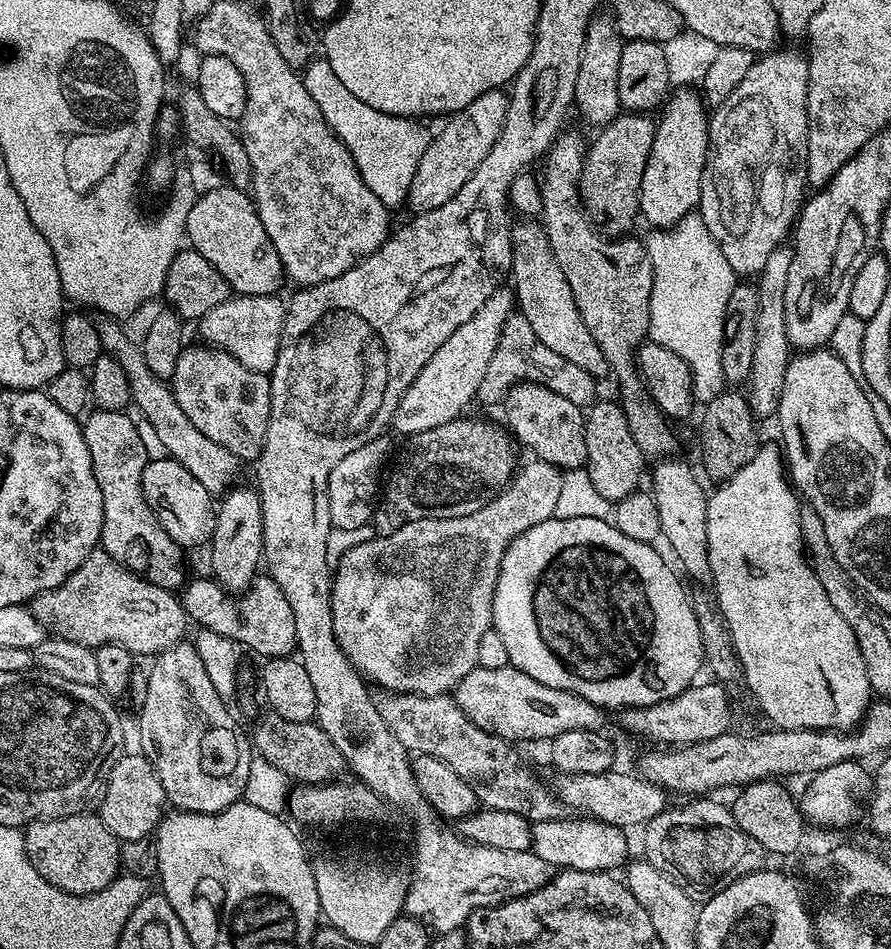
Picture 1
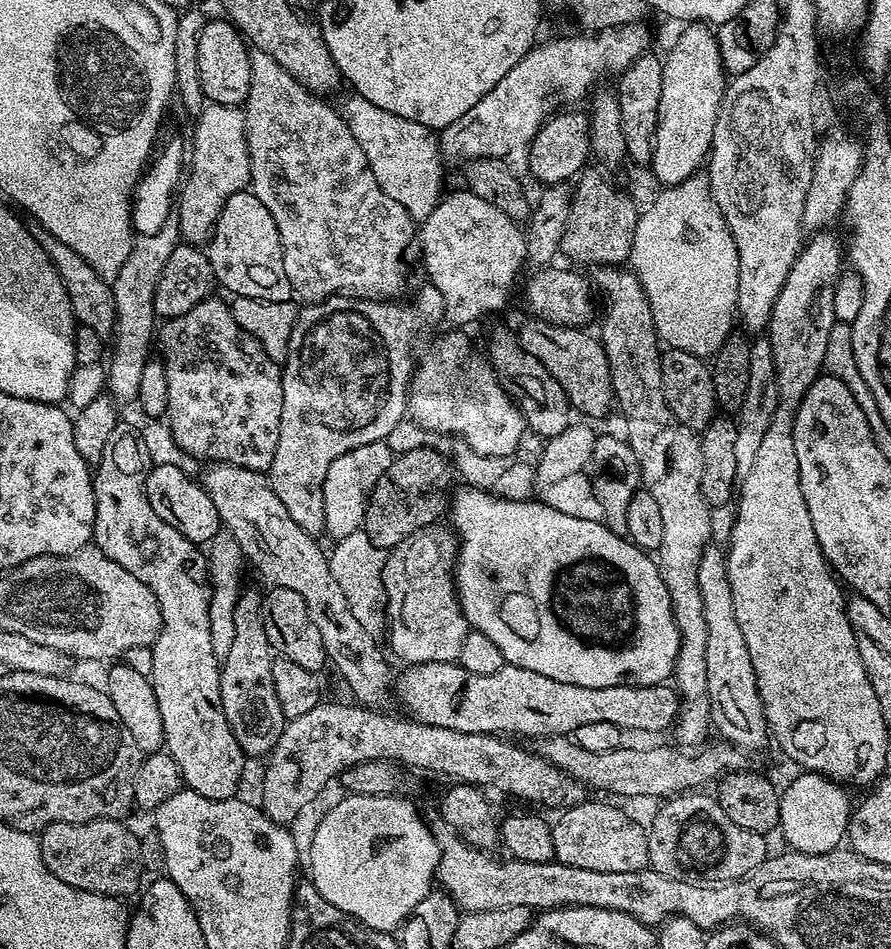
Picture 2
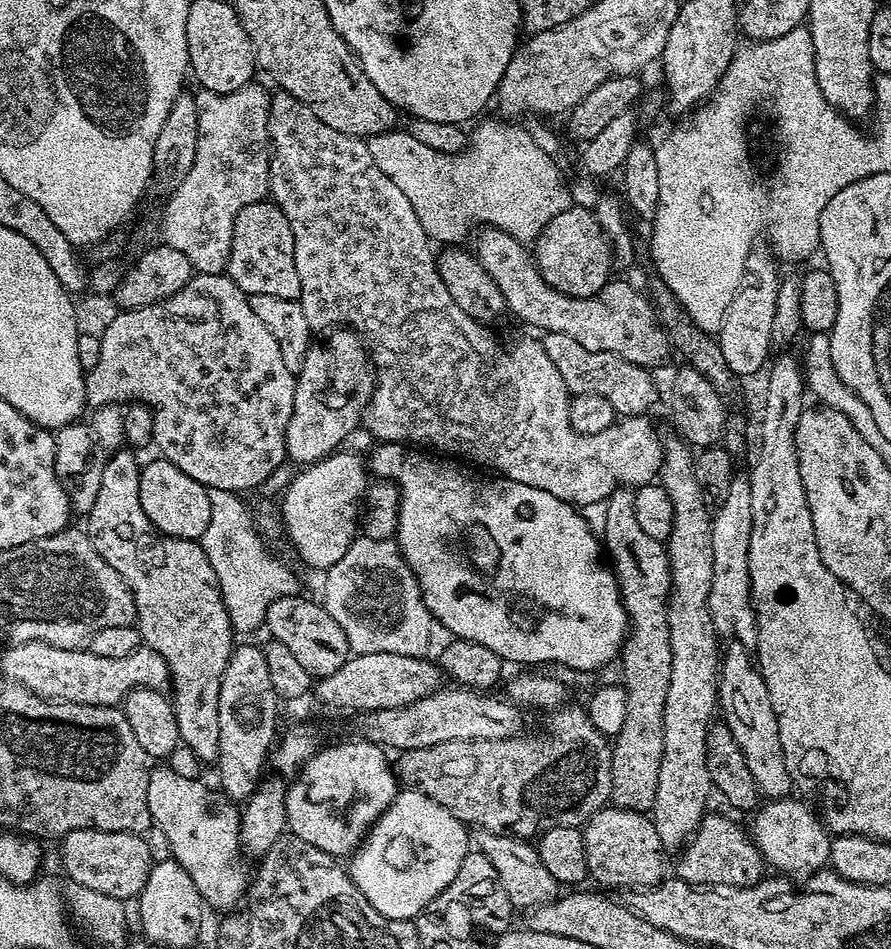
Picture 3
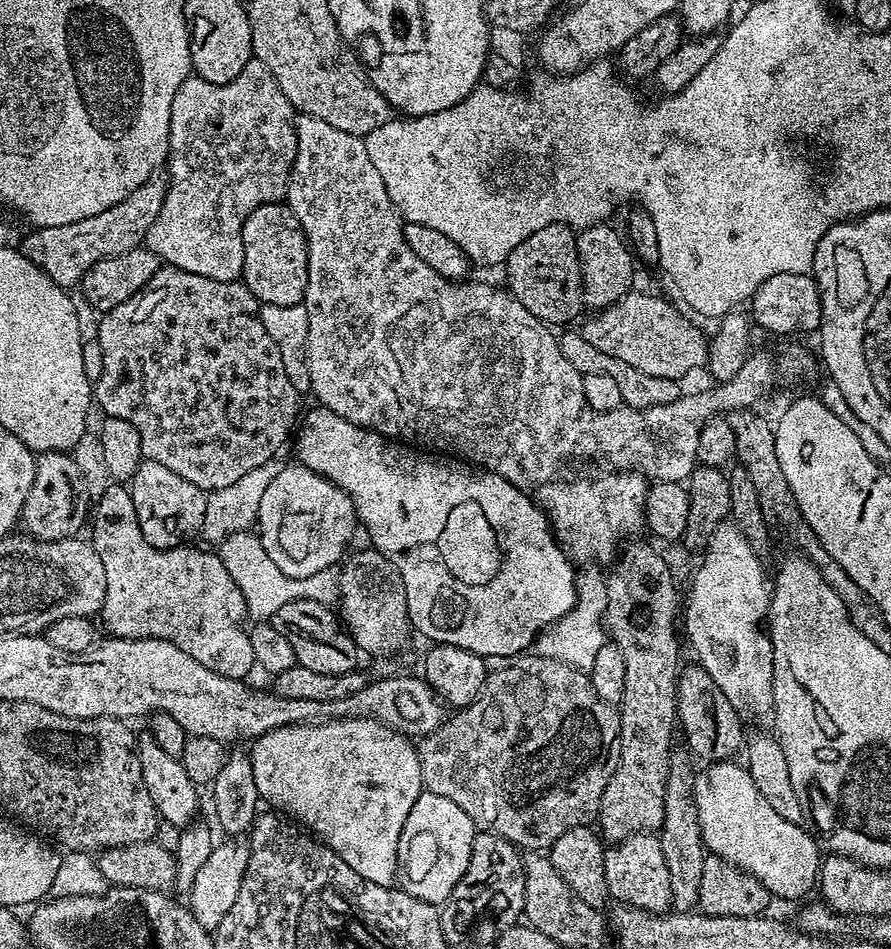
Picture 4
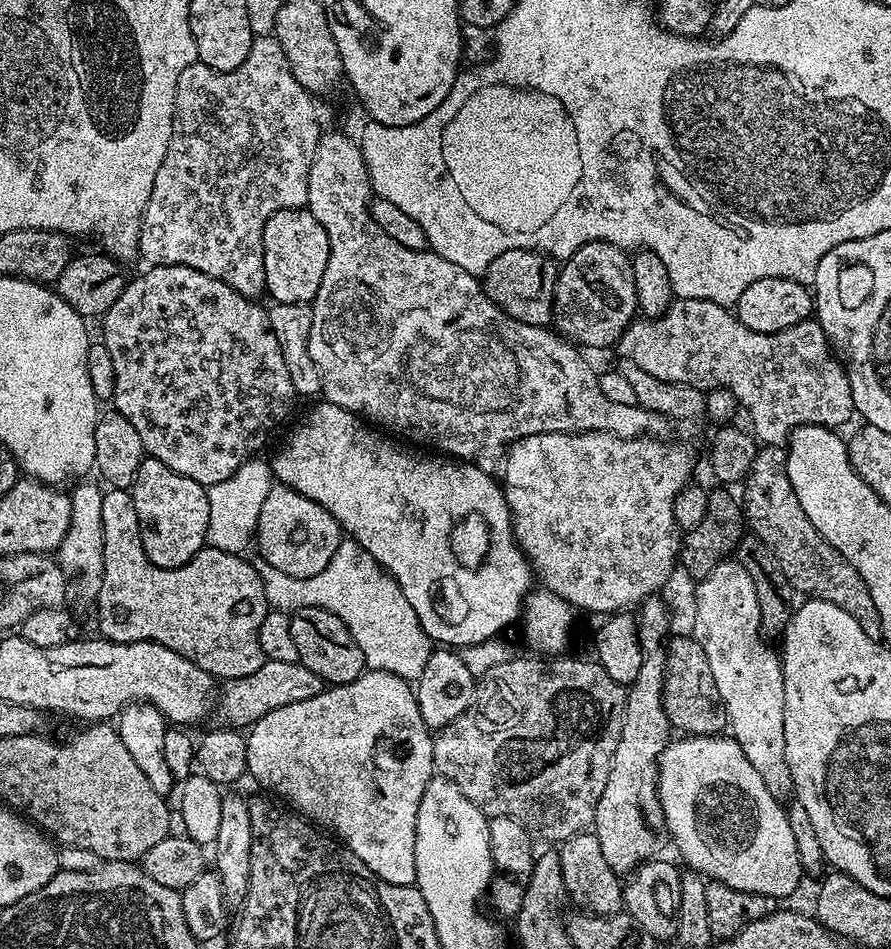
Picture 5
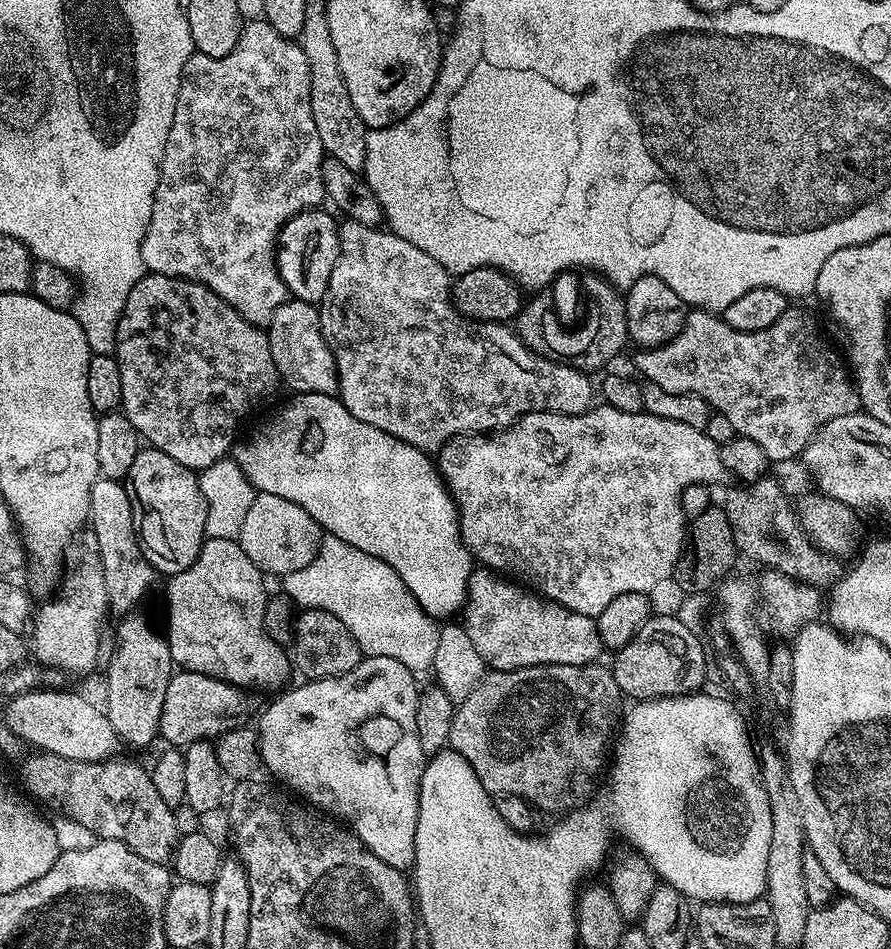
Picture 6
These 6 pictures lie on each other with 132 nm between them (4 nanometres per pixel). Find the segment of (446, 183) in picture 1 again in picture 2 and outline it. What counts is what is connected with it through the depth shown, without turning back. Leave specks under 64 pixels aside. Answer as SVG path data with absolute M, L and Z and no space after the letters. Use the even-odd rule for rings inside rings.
M643 23L627 24L621 28L608 28L605 32L595 34L580 34L584 36L564 36L561 40L548 40L537 43L528 53L478 102L478 106L470 106L456 124L446 126L439 133L438 148L445 157L452 160L494 160L497 158L511 157L511 152L519 148L527 149L543 127L546 120L553 115L555 104L564 104L567 100L580 100L589 95L599 85L603 76L615 77L625 72L639 56L645 55L648 48L648 32Z

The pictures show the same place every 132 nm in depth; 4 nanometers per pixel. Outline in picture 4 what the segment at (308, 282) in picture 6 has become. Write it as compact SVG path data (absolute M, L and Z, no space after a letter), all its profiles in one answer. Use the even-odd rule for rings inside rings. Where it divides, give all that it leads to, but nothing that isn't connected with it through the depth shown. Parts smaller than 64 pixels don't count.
M287 203L267 204L258 206L246 218L242 226L242 246L244 247L244 274L242 283L254 294L261 304L270 306L294 306L304 303L304 291L308 281L308 235L302 230L302 222L288 208Z

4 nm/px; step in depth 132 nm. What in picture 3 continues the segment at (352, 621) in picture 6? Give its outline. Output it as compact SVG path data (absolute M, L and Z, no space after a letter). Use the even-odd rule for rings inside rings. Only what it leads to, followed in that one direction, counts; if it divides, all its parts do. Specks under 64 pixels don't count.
M208 489L210 498L210 526L206 526L206 534L202 534L199 544L210 558L210 566L214 566L214 574L218 578L220 593L226 606L226 614L232 623L233 633L252 632L261 627L266 618L266 610L270 610L270 602L278 602L278 598L297 595L296 576L286 568L267 548L265 537L254 523L253 513L243 504L241 497L230 490Z

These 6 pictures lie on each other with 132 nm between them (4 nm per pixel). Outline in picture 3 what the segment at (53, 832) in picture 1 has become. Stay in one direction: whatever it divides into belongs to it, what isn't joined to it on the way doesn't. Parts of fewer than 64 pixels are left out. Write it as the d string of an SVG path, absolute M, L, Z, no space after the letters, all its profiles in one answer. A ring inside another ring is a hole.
M87 828L66 834L59 844L64 872L73 884L81 884L112 898L132 902L139 897L142 886L146 886L146 878L150 878L154 861L150 858L150 849L143 835Z

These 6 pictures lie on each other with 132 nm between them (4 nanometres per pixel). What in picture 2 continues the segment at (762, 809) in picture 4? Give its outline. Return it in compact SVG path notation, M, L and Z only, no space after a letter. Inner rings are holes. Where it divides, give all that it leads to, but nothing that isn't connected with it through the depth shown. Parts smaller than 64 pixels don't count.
M807 770L799 773L788 789L780 792L779 831L784 831L789 849L806 854L826 854L841 847L848 834L848 822L854 811L854 801L848 797L849 789L830 776Z

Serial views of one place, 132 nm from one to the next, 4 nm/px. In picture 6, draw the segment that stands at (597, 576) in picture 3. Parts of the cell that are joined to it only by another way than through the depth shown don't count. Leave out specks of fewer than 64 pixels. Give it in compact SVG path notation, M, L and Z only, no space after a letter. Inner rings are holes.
M302 392L291 398L293 400L281 410L280 416L274 417L261 432L254 433L245 444L240 442L235 445L234 462L240 467L242 474L246 474L252 487L257 492L278 494L278 498L286 498L286 502L294 502L294 506L302 506L302 510L306 510L306 514L310 514L310 518L314 518L314 522L318 522L327 535L337 536L343 542L357 547L358 550L386 562L396 571L398 578L402 578L402 582L410 590L410 594L414 594L418 606L422 606L426 615L441 618L440 616L452 616L456 611L459 613L468 599L468 583L471 582L474 571L474 557L471 549L464 543L464 536L460 532L460 510L452 493L448 491L444 477L440 475L437 461L433 457L431 460L428 457L431 455L425 449L410 446L386 434L386 430L378 430L378 426L370 426L370 422L362 422L362 418L354 418L354 414L350 414L350 410L346 410L344 403L336 396Z

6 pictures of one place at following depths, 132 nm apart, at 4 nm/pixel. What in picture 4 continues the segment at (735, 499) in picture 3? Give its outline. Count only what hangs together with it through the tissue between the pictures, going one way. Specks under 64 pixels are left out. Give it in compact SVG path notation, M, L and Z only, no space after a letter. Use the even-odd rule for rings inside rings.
M725 522L718 526L718 530L714 530L714 534L710 536L710 542L702 549L700 565L696 568L696 573L692 576L692 590L688 594L688 610L683 611L684 622L688 626L688 640L692 643L692 648L696 651L699 667L706 670L706 674L710 674L710 678L714 678L714 682L718 682L718 690L722 690L722 694L726 694L726 698L730 702L730 706L734 706L734 710L739 712L745 721L748 720L768 720L774 710L774 654L772 653L772 638L764 627L770 615L770 580L764 577L764 568L761 557L750 546L750 542L746 542L746 534L742 534L742 530L737 524Z

